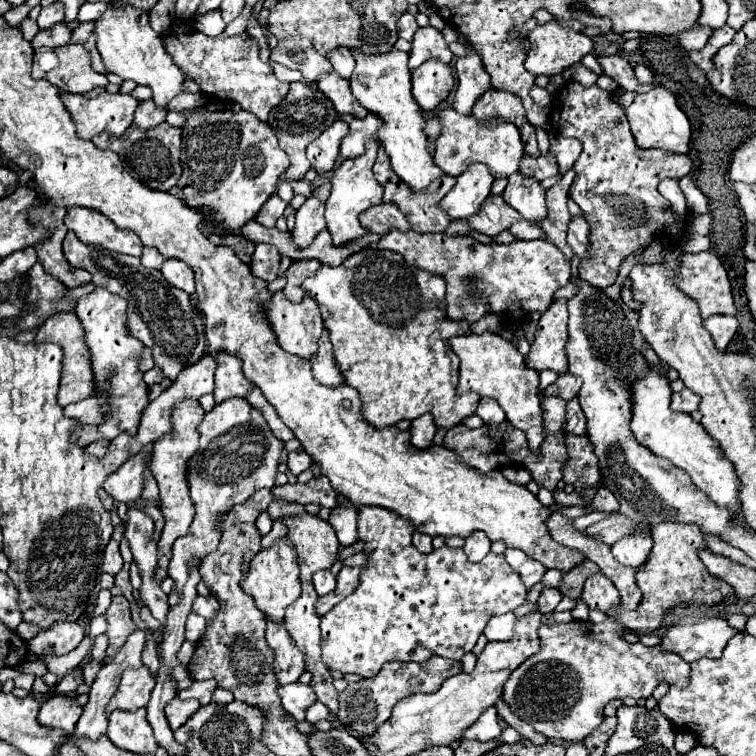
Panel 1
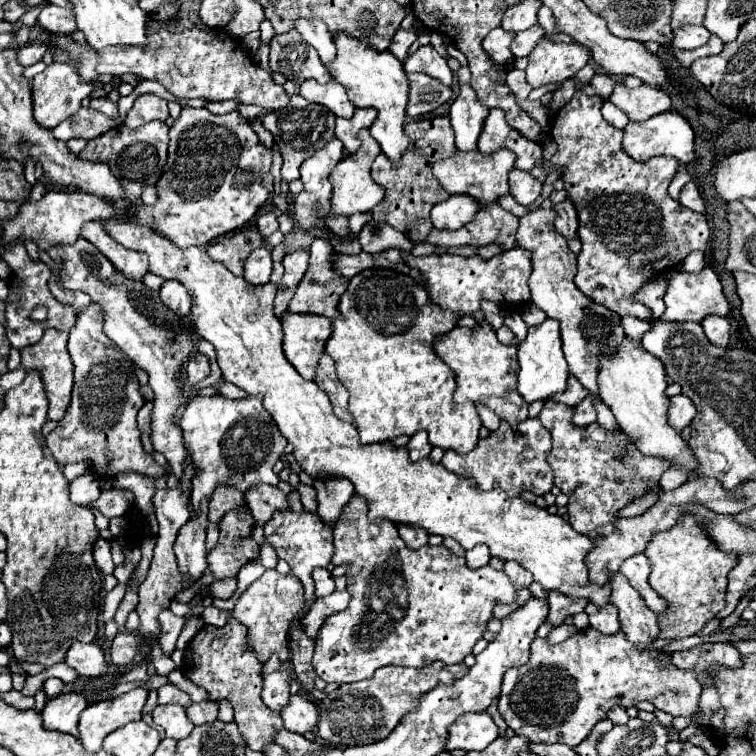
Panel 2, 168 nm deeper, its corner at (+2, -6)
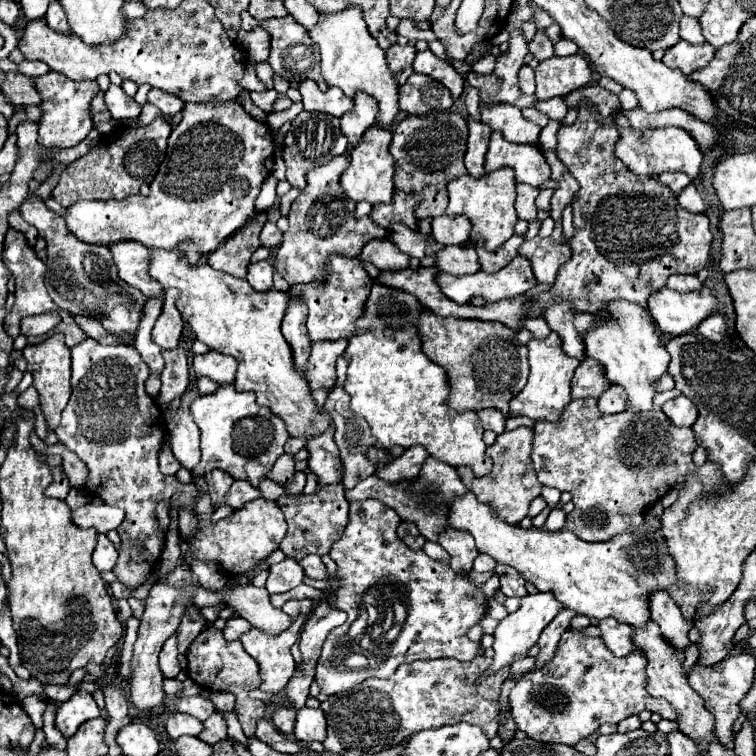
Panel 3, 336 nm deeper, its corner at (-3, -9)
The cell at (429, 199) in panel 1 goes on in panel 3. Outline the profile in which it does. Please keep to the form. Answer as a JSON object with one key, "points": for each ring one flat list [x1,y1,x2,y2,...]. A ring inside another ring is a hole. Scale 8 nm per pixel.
{"points":[[434,112,432,116,406,116,394,128,390,144,390,154,394,158,394,186,404,194,420,196,420,202,414,210,414,216,418,220,444,214,448,206,448,192,444,192,444,184,452,180,452,176,460,176,466,172,464,136,468,136,464,116,454,112]]}

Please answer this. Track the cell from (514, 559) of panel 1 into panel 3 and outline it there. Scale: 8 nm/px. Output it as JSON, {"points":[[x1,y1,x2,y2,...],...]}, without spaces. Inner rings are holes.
{"points":[[502,564,496,566,496,572,500,576,500,590,506,594,506,596,526,596,526,582,524,578,514,570,514,568,504,568]]}

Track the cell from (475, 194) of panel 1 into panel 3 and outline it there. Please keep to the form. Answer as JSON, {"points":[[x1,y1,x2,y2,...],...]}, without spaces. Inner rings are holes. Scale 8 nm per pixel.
{"points":[[436,216,432,218,432,236,438,244,450,246,450,244,464,244,470,240,472,224,468,216]]}

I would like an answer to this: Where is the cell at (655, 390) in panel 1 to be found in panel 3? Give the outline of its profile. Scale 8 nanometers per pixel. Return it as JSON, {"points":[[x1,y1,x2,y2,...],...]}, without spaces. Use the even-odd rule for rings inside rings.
{"points":[[616,302,608,304,608,310,612,314,610,324,598,324,586,332,586,354,600,362,610,384,620,384,626,390,626,408,652,410,652,398,656,394,654,382,658,382,666,372,670,356,656,334,652,316,644,312,644,308,636,308,636,304,628,302]]}

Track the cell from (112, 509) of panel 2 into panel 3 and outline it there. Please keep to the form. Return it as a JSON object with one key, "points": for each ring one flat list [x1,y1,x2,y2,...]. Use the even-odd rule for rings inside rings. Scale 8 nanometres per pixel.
{"points":[[86,504,72,512,72,520,80,528,96,528,98,532,116,530,124,520,124,510,110,504]]}

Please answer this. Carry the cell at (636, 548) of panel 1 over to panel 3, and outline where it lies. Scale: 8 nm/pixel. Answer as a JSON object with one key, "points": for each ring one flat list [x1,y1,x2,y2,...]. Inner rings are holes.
{"points":[[654,590,648,596,648,604,650,604,650,616,664,632,664,638,668,638,670,644,676,644,676,648,684,650,690,644,688,630,692,626,682,618,676,602,668,596,666,590]]}

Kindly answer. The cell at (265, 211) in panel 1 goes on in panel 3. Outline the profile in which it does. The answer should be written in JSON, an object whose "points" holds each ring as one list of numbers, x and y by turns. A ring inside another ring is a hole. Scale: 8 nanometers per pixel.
{"points":[[266,222,262,232,260,232,260,242,262,246,268,246,268,248,276,248,280,242,282,242,282,232,278,230,278,226,274,222]]}

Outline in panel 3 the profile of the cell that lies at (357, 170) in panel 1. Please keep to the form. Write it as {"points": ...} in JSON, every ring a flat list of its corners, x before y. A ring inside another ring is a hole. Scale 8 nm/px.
{"points":[[372,126,372,128,368,128,368,132,364,132,360,144,350,152,350,166,340,176,340,186,350,200,354,200,354,202,366,200,372,206,378,204,378,202,392,200,392,194,394,194,394,184,392,184,394,164,392,164,390,152,388,152,390,140,392,140,390,130]]}

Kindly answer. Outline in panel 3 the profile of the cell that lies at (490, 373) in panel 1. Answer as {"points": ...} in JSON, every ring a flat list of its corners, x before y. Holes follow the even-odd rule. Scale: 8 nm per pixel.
{"points":[[428,312,420,318,418,328,424,354,442,366,450,378,450,406,454,410,478,412,484,408,496,408,504,414,504,418,510,418,508,404,528,380,528,348,518,344,514,330,500,322,440,318],[502,384,508,386,504,392,500,392]]}

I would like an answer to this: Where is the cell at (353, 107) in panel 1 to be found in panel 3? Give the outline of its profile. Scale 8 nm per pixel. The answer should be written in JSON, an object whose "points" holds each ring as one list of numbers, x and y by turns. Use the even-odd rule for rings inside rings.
{"points":[[304,80,298,90,302,94,304,110,324,112,324,114,338,116,338,118,344,116,344,114,348,114,348,112,352,112,352,106,354,106,352,98,344,96,334,86,330,86,326,92,322,92,314,80]]}

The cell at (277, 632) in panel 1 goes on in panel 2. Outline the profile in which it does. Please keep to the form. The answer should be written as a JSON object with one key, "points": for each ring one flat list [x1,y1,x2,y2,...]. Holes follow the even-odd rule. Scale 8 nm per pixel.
{"points":[[275,655,265,663,263,667,263,703,273,709,275,713,281,713,283,705,289,701,289,677,291,677,293,665,291,661,281,663]]}

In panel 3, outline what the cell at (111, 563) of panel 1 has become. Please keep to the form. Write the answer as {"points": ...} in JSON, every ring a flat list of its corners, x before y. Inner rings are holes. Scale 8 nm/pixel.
{"points":[[98,534,98,544,96,544,94,554,92,554,94,566,100,572,106,572,106,570,112,570,116,566,116,560,118,560,118,552,116,552,114,544,104,534]]}

